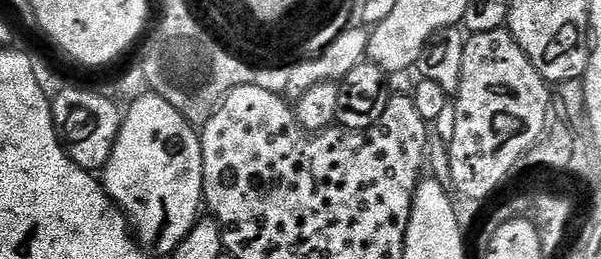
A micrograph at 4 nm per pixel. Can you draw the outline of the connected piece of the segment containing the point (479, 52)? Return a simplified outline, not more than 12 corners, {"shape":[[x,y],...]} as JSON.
{"shape":[[508,28],[472,34],[449,177],[489,197],[541,141],[551,85]]}

